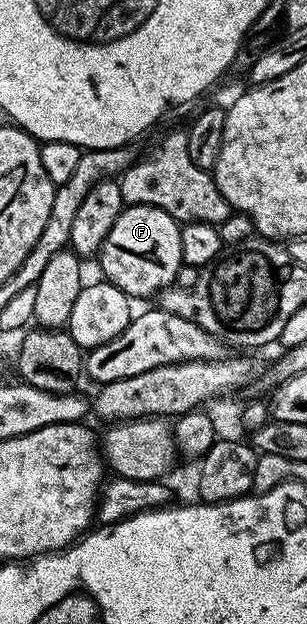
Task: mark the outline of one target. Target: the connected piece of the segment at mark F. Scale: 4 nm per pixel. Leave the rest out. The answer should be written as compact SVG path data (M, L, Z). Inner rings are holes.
M130 204L123 208L112 226L110 232L102 242L98 253L100 268L104 271L103 279L109 284L118 286L129 298L136 296L152 296L171 288L176 283L176 275L180 267L185 264L182 258L181 225L166 210L155 208L149 204Z

